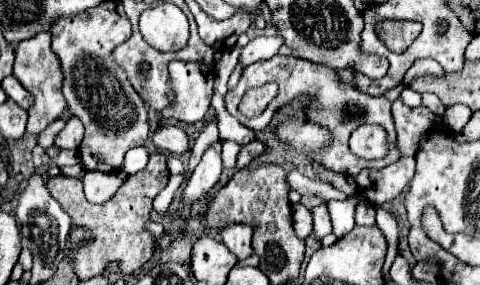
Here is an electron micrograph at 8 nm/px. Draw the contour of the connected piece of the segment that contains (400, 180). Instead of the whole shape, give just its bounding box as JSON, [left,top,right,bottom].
[364,157,416,205]

